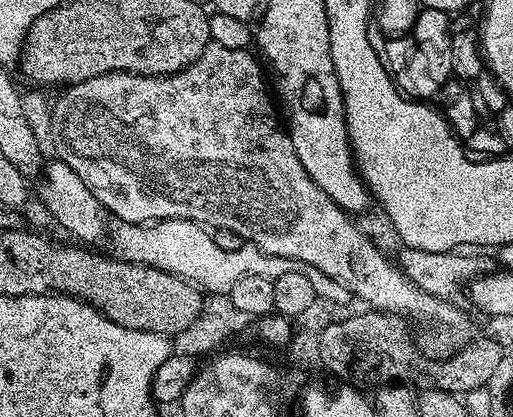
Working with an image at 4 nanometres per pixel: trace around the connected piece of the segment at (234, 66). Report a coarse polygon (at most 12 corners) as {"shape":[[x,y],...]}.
{"shape":[[264,67],[176,74],[55,104],[58,161],[122,222],[189,220],[472,337],[297,160]]}

